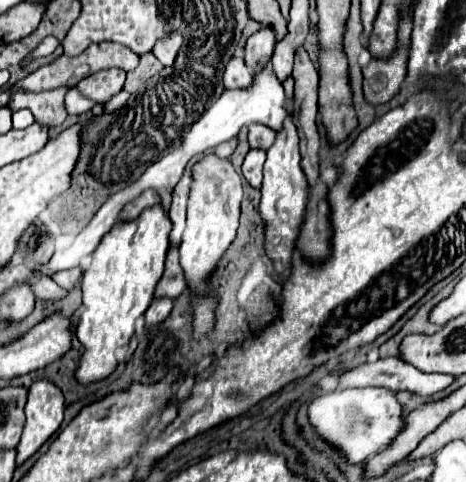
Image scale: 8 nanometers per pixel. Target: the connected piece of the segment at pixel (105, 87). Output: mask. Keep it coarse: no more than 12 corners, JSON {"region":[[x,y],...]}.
{"region":[[99,70],[77,88],[95,102],[121,92],[125,70]]}

